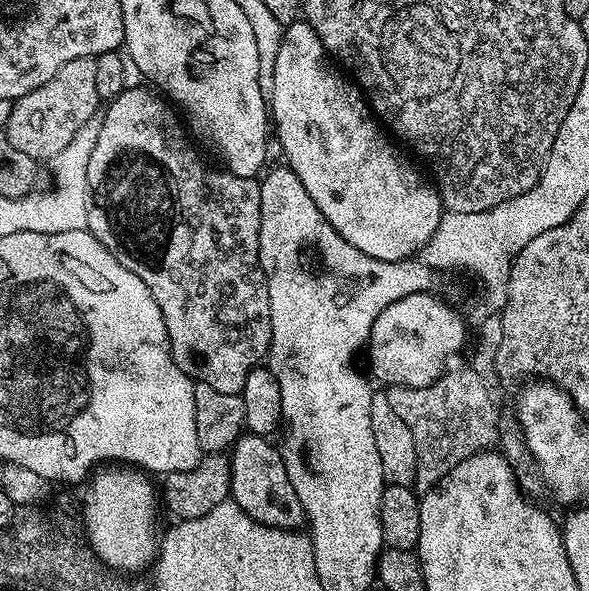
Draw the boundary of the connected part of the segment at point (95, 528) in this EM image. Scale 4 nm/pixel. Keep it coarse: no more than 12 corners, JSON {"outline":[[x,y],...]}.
{"outline":[[136,467],[88,482],[93,552],[110,570],[148,570],[159,497]]}

